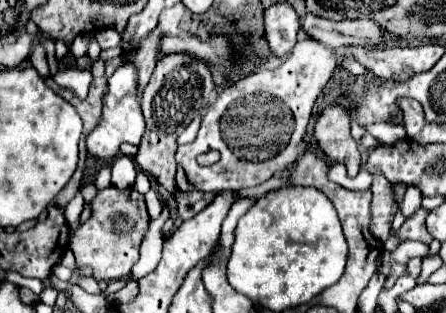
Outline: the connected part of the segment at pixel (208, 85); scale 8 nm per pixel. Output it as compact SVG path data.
M167 53L157 61L157 67L141 95L141 109L147 121L147 131L141 139L139 153L135 155L137 165L155 175L155 179L169 191L177 191L175 183L175 151L177 135L193 121L193 117L209 103L209 95L215 89L213 75L207 69L205 59L197 59L187 53Z

